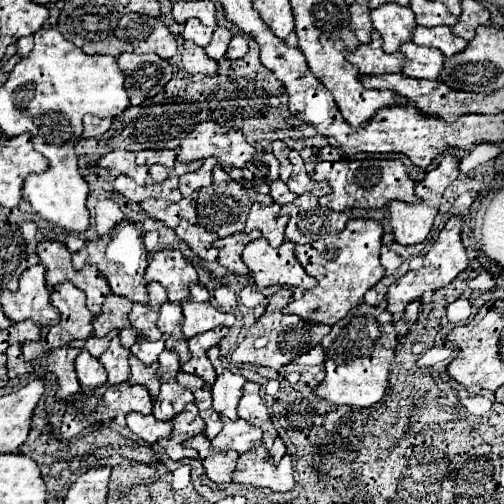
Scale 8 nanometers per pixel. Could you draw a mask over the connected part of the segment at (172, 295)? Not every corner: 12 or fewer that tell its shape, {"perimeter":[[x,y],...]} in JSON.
{"perimeter":[[178,249],[156,251],[146,281],[166,287],[170,301],[184,301],[198,281]]}

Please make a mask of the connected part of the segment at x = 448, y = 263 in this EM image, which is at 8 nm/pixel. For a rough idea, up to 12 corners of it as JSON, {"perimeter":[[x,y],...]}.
{"perimeter":[[462,219],[440,231],[418,271],[388,289],[394,323],[410,301],[448,285],[468,267]]}

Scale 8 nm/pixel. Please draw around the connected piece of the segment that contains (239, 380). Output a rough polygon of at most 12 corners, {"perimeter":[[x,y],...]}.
{"perimeter":[[216,365],[214,409],[238,419],[246,379]]}

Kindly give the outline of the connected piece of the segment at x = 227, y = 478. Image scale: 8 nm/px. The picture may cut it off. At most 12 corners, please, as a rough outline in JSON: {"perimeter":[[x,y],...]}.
{"perimeter":[[204,433],[190,437],[206,475],[230,483],[236,451],[214,449]]}

